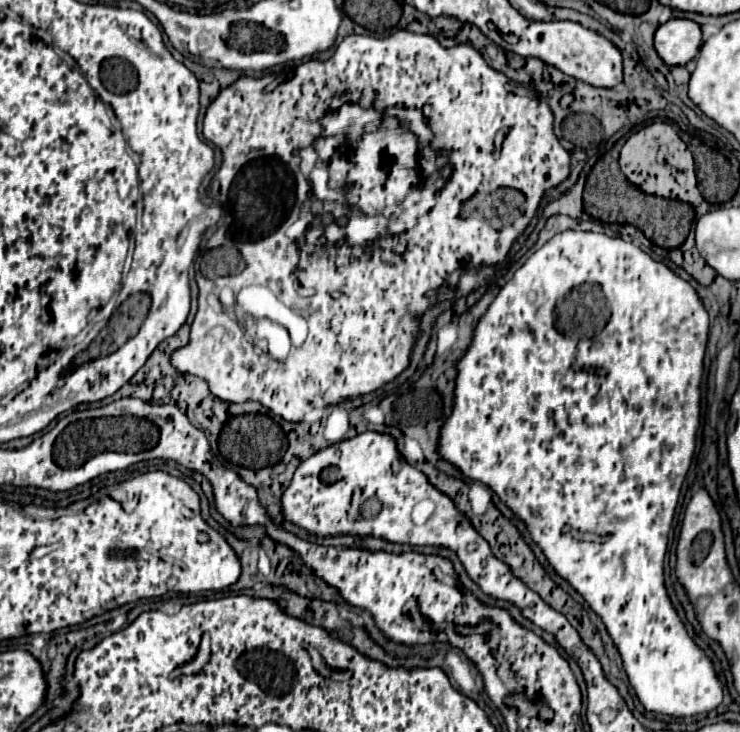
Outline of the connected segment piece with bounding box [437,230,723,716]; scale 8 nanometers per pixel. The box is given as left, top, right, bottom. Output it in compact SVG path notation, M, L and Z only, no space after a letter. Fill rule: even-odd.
M567 230L555 234L515 272L515 276L497 294L487 314L479 320L473 346L457 364L459 376L455 386L455 408L441 430L441 440L437 448L437 452L445 460L455 464L465 476L487 484L527 524L533 540L541 546L549 564L601 616L609 636L613 638L623 658L623 666L629 676L629 682L635 688L637 698L641 700L645 710L653 710L657 714L669 714L669 716L693 716L693 714L711 712L723 700L723 684L717 678L715 666L709 660L709 656L687 634L685 624L681 622L679 614L675 612L667 596L665 574L663 574L663 560L667 554L667 534L673 522L673 514L677 508L685 474L691 466L695 452L695 436L701 418L701 378L703 378L703 356L707 346L707 328L709 328L709 314L697 290L687 280L677 276L671 268L667 268L663 262L653 260L633 242L623 240L619 236L612 238L595 232ZM586 282L602 287L611 308L611 318L601 334L589 340L577 340L555 328L553 312L559 299L563 299L571 289Z

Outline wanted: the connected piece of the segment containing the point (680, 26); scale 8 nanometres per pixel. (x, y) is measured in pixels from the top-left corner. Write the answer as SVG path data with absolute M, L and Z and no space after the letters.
M671 18L655 32L655 50L669 66L685 66L699 50L701 28L687 18Z

